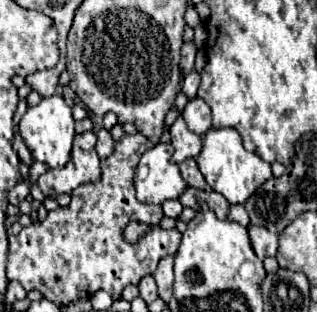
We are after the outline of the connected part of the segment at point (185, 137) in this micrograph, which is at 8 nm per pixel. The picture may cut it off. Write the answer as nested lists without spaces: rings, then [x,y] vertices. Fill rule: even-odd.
[[[178,117],[174,121],[174,125],[170,127],[170,135],[172,135],[172,145],[174,145],[174,163],[182,163],[184,159],[190,159],[190,157],[198,157],[200,149],[202,149],[202,137],[192,133],[188,127],[186,127],[186,121],[184,117]]]

